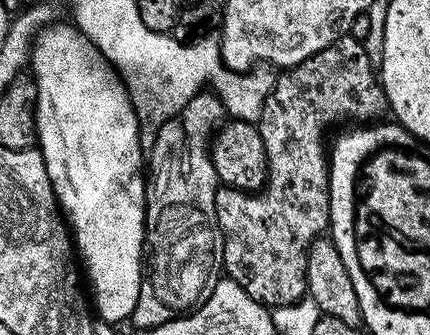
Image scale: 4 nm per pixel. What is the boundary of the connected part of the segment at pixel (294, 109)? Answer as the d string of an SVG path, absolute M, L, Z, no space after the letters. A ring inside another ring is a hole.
M348 33L302 63L285 68L272 82L272 90L260 112L258 128L268 156L268 184L255 193L220 187L216 190L216 218L224 238L222 269L227 280L238 283L250 299L265 307L293 305L308 291L306 255L310 243L329 228L328 163L323 133L330 125L350 119L352 123L372 123L389 112L388 100L380 86L378 69L366 55L363 42Z

